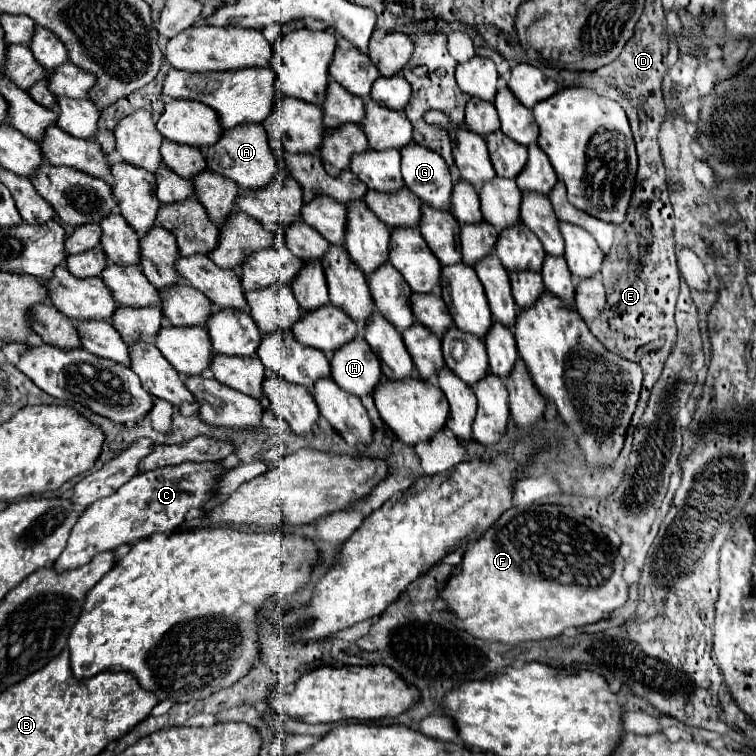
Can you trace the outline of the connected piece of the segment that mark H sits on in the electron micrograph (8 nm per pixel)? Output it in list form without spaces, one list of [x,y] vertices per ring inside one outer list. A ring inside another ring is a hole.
[[[352,340],[330,358],[332,380],[350,394],[372,394],[382,378],[380,360],[364,340]]]

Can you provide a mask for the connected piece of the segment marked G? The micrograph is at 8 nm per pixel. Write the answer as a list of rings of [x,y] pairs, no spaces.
[[[410,142],[410,148],[402,148],[400,154],[404,184],[430,206],[438,210],[448,210],[452,178],[442,156],[414,142]]]

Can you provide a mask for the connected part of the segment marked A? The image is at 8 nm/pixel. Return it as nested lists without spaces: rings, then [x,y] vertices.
[[[244,124],[242,128],[222,130],[222,138],[218,140],[218,144],[206,148],[206,162],[210,170],[232,178],[244,190],[264,188],[270,180],[274,180],[274,172],[278,172],[278,160],[272,154],[268,134],[262,124]]]

